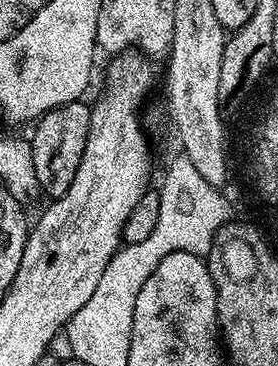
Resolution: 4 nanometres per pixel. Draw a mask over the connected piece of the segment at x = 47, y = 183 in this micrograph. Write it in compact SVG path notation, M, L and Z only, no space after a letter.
M79 99L56 107L39 117L33 126L34 138L31 136L28 141L28 160L34 165L39 190L43 194L46 192L47 198L64 195L64 191L72 187L72 175L76 175L76 167L80 167L91 110L91 106L84 102L85 100Z

